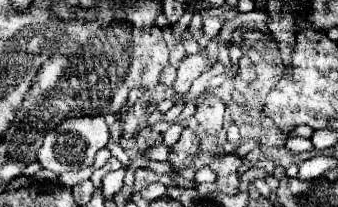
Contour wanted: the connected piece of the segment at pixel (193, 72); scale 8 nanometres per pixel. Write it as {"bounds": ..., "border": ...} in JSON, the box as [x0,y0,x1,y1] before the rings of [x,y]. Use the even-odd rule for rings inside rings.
{"bounds":[172,48,210,94],"border":[[[202,48],[200,54],[194,54],[194,56],[186,56],[180,66],[178,66],[178,76],[172,84],[174,92],[176,94],[186,94],[190,84],[194,82],[194,78],[198,78],[200,74],[204,74],[206,70],[210,68],[210,62],[206,58],[206,50]]]}

